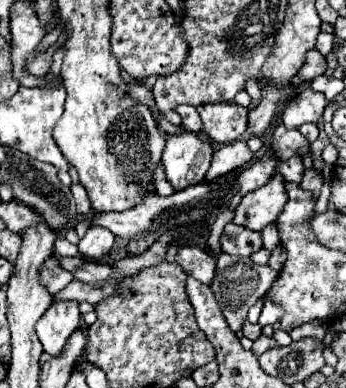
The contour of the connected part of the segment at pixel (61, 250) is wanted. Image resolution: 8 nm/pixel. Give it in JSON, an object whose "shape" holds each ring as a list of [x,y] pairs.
{"shape":[[[59,236],[59,238],[55,240],[55,246],[53,246],[53,248],[55,248],[53,252],[55,252],[57,256],[75,256],[75,258],[81,258],[81,256],[79,256],[81,252],[77,250],[77,246],[71,244],[71,242],[67,242],[63,236]]]}

